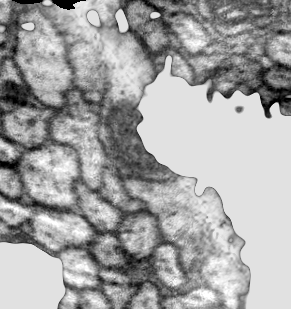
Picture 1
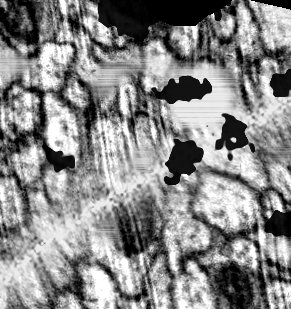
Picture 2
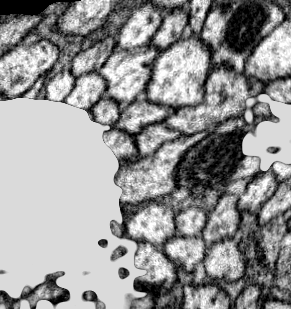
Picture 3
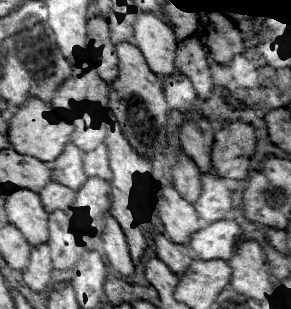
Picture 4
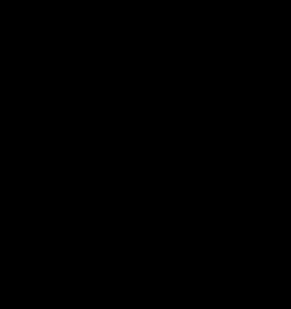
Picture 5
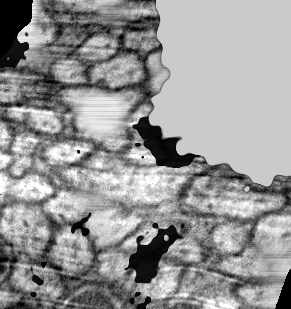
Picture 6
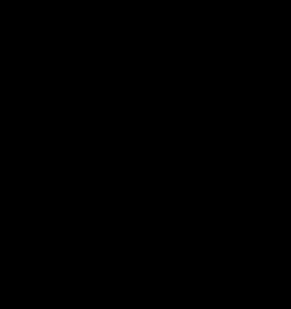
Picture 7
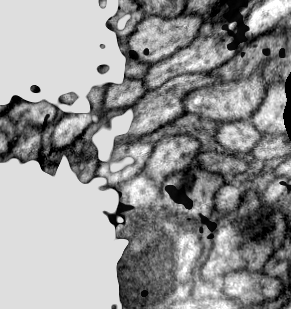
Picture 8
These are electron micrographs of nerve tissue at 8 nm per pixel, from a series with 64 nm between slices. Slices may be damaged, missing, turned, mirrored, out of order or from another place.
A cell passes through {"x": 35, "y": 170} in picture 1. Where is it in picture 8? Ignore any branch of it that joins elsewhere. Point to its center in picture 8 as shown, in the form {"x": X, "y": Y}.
{"x": 156, "y": 40}

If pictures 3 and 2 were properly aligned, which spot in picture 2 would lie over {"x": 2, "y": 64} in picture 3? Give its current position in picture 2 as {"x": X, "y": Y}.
{"x": 282, "y": 58}

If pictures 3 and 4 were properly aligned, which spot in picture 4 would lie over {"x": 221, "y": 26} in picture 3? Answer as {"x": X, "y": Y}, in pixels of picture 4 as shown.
{"x": 23, "y": 85}

